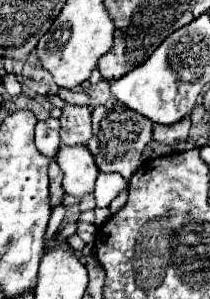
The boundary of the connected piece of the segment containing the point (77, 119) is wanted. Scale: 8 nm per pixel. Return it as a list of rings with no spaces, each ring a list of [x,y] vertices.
[[[66,104],[62,108],[60,122],[62,122],[60,136],[62,136],[64,146],[76,146],[76,144],[86,146],[90,142],[90,136],[92,136],[90,108]]]

